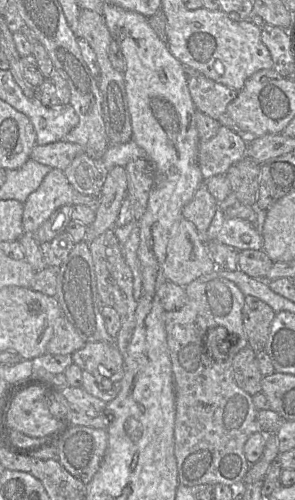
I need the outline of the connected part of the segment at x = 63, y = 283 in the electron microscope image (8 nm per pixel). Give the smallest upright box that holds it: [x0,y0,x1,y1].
[29,241,115,344]

